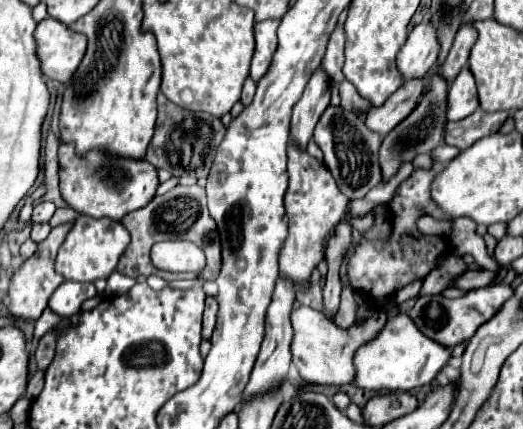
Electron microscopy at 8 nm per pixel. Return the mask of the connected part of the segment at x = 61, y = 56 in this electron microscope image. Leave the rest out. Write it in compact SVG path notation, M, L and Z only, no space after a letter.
M43 19L35 29L37 55L43 65L43 75L67 85L87 49L87 37L71 31L57 19Z

